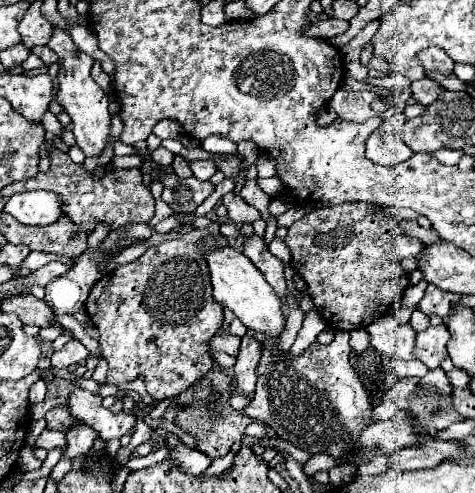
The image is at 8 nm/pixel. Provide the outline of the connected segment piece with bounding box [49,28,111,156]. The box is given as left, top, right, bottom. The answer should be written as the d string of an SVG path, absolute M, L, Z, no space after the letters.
M55 28L55 34L49 42L49 48L53 52L57 52L59 56L59 94L57 94L57 102L63 106L63 110L71 116L73 122L73 134L77 140L77 146L87 154L87 156L99 156L103 152L103 148L107 146L107 138L109 138L109 122L111 122L111 114L107 110L107 96L101 90L101 86L91 78L91 66L93 66L93 58L87 56L85 52L81 52L71 36L61 30Z

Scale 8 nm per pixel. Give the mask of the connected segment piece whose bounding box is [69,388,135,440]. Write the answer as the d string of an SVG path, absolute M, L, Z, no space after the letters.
M75 388L69 394L69 408L71 414L91 426L95 432L99 432L99 436L103 440L111 440L111 438L121 438L127 432L133 432L133 424L135 424L135 416L133 414L113 414L111 410L101 406L101 398L95 396L93 392Z

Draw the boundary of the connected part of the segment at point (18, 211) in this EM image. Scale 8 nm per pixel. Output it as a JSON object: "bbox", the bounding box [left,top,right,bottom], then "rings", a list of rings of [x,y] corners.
{"bbox":[3,190,63,226],"rings":[[[45,190],[13,194],[7,200],[3,212],[11,214],[15,220],[27,226],[47,226],[63,216],[61,196]]]}

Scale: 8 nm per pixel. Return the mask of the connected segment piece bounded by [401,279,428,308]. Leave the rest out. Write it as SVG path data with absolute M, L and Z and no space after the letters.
M422 279L418 284L410 285L406 288L401 307L413 307L417 305L423 298L428 282Z

